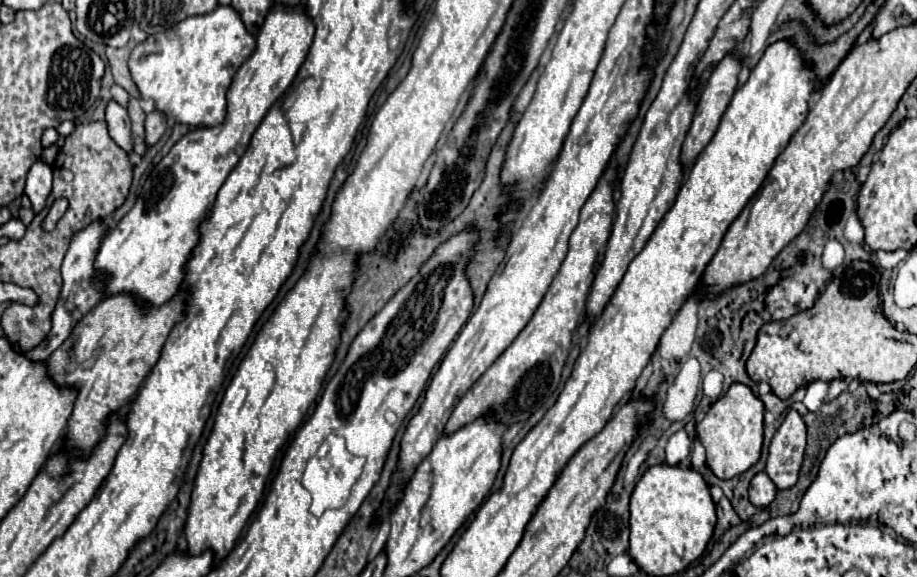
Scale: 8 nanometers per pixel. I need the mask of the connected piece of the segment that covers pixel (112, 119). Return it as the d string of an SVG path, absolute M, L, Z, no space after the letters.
M110 100L106 104L106 124L112 140L126 152L132 150L132 134L130 134L130 118L124 106Z

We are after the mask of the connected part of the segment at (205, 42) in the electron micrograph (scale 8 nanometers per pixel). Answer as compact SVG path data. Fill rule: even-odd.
M218 6L214 12L192 16L166 32L148 36L144 42L136 44L130 54L128 68L134 84L140 90L142 100L154 100L156 110L162 112L166 118L186 124L186 126L218 126L226 116L226 92L236 70L242 62L254 52L256 40L250 36L232 6Z

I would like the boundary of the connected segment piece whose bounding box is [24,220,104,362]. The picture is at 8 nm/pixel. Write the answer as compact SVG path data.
M96 220L72 238L72 244L70 244L66 258L62 262L62 292L60 292L58 304L52 312L52 330L34 350L28 350L24 354L32 362L44 362L70 336L72 328L82 320L82 316L86 316L100 302L102 282L94 282L92 272L94 272L94 258L96 258L96 252L100 248L100 242L102 242L102 230L104 230L102 220Z

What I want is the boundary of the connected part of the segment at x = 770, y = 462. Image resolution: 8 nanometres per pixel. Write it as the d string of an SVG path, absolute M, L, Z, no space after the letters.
M790 410L776 430L766 460L766 474L778 490L792 488L798 480L806 446L806 424L796 410Z

